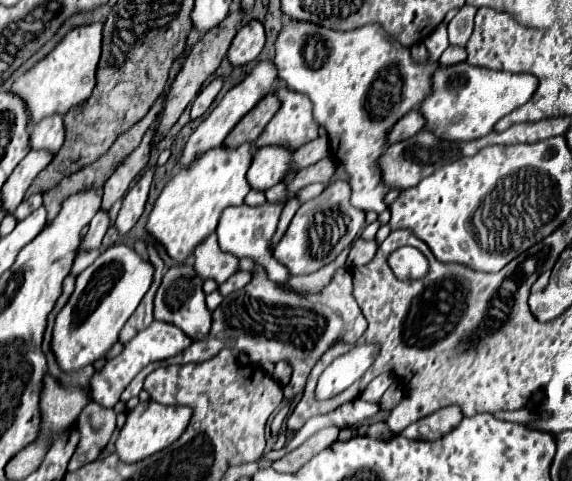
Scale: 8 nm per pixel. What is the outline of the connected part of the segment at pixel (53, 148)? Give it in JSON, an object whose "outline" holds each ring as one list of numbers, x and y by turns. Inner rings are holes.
{"outline":[[45,117,39,123,35,123,31,137,29,137,29,147,33,151,45,149,55,155,61,149,63,139,65,139,63,117]]}

